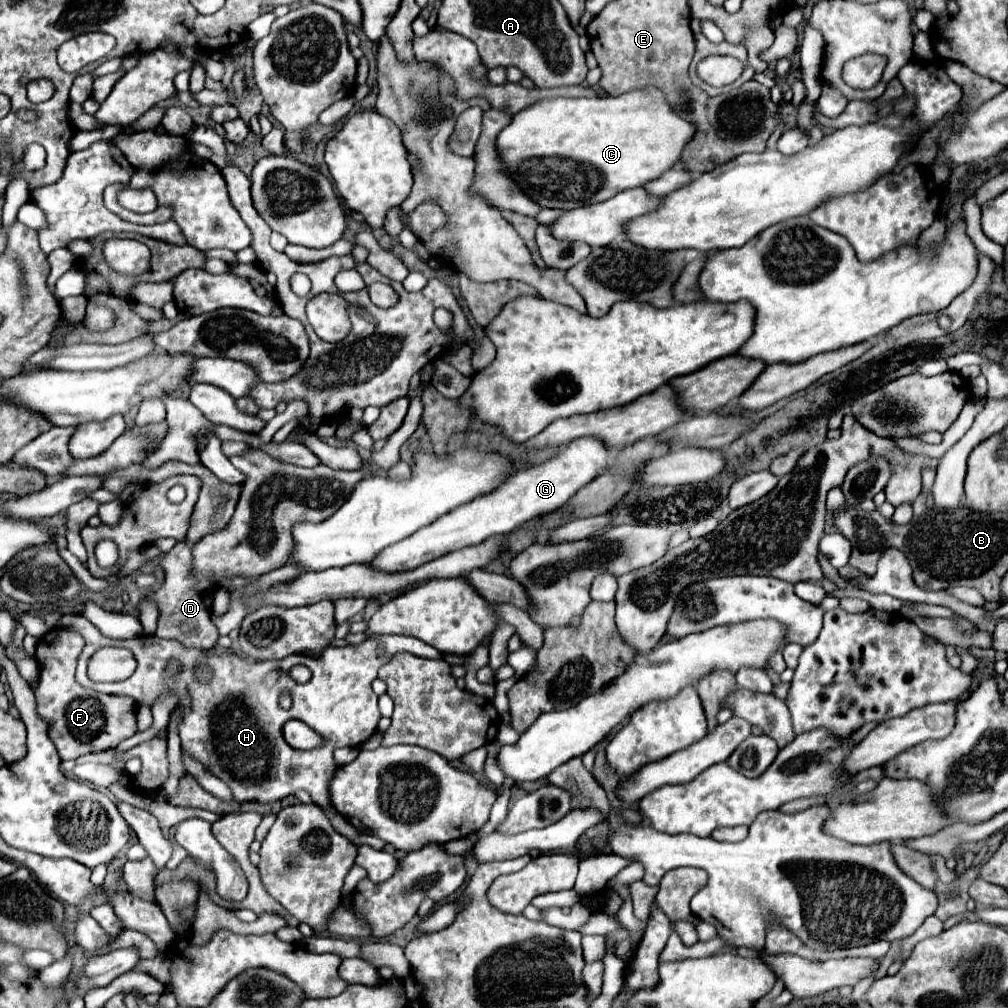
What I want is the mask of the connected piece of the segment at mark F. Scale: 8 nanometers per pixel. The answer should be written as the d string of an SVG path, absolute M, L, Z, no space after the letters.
M53 628L37 642L35 658L39 662L37 716L47 722L49 738L61 760L75 760L83 754L117 748L119 742L135 734L135 702L129 696L109 696L87 690L75 682L77 658L83 650L83 636L71 628Z

